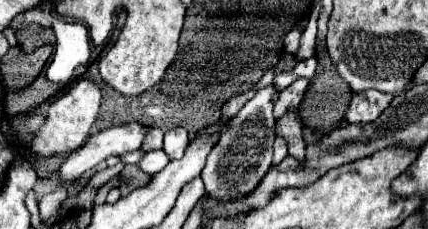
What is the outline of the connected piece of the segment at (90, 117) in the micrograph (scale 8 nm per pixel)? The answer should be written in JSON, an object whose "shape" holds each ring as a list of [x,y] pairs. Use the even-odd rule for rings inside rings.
{"shape":[[[87,79],[75,81],[69,87],[69,91],[65,91],[63,95],[59,95],[49,105],[47,121],[39,129],[39,133],[33,137],[31,151],[49,157],[49,155],[55,155],[55,153],[69,153],[69,151],[79,149],[87,141],[89,127],[95,121],[97,111],[99,111],[99,103],[101,103],[101,91],[99,91],[99,87],[93,81],[87,81]]]}

